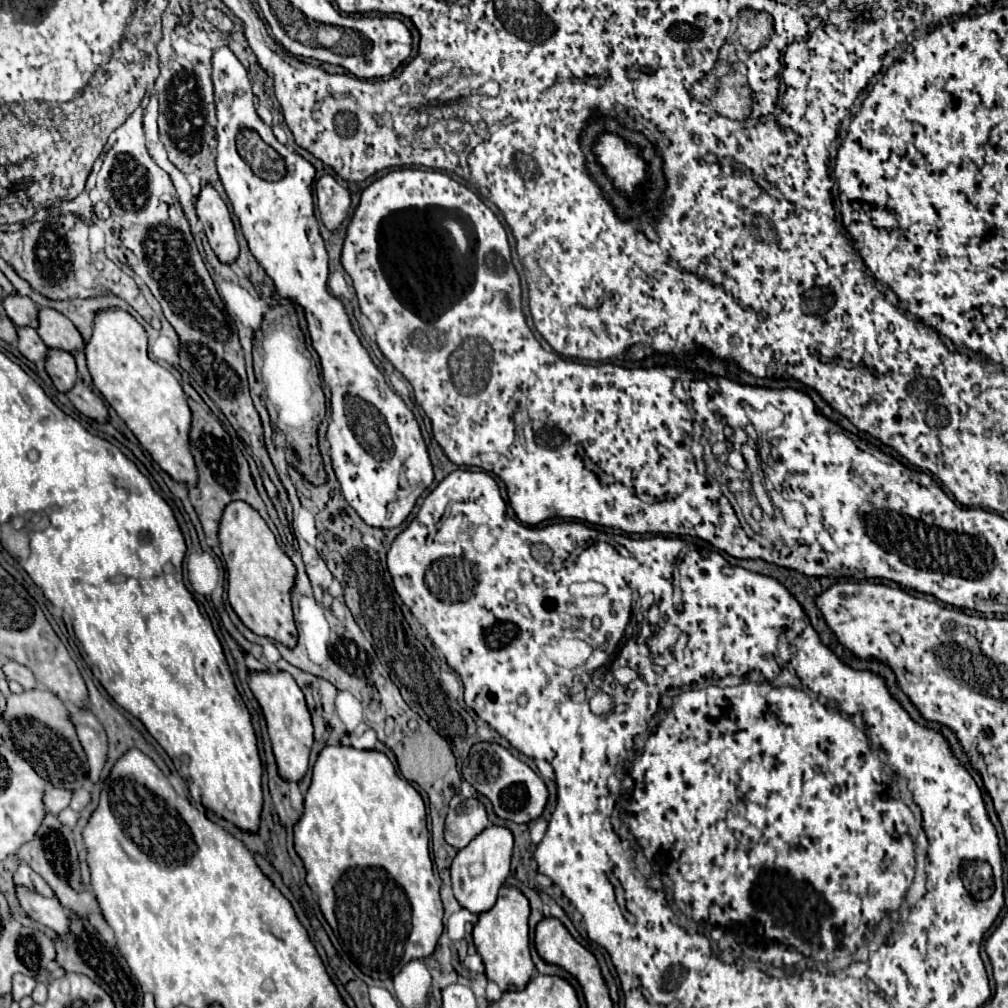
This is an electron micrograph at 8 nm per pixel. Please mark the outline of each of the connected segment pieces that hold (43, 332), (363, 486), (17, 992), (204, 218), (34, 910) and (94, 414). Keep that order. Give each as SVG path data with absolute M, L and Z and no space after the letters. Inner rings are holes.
M52 307L38 309L38 327L36 327L40 339L48 347L60 347L64 351L78 351L84 341L80 339L80 333L76 327L72 327L72 321L58 313Z
M220 47L212 55L212 85L218 117L216 169L232 209L240 219L250 253L274 281L278 295L304 309L312 347L322 363L322 377L332 391L328 441L342 493L350 507L370 527L400 527L410 515L416 499L432 485L434 471L414 413L400 395L386 385L384 375L356 337L342 301L328 291L328 255L314 217L310 191L314 167L278 143L272 129L256 115L248 73L228 47ZM242 129L256 131L264 143L278 151L286 163L284 179L268 183L252 175L252 169L236 151L236 135Z
M16 973L14 979L12 979L12 997L14 997L14 1001L20 1001L22 997L30 995L34 987L36 987L36 981L32 977Z
M212 185L202 187L196 201L196 213L198 219L204 223L204 233L216 257L226 265L236 263L240 253L236 241L236 229L230 219L226 203L222 201L222 197L216 193Z
M16 885L14 891L20 907L30 919L50 927L58 935L64 935L64 931L68 931L68 915L56 897L38 895L36 891L30 891L22 885Z
M78 381L66 395L68 395L68 399L72 401L72 405L74 405L80 413L84 413L86 417L96 419L96 421L100 421L100 423L104 423L104 421L108 419L108 411L106 411L106 407L104 407L102 399L100 399L88 385L84 385L82 381Z

